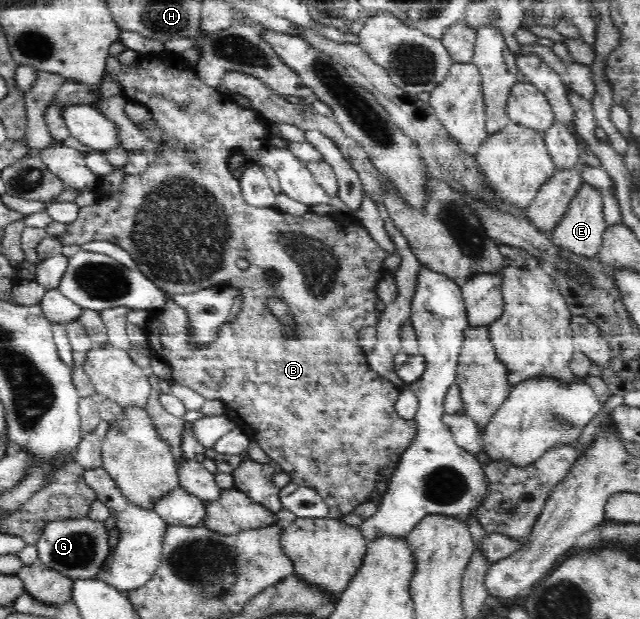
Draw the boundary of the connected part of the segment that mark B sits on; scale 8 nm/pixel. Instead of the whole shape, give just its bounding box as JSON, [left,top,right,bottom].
[56,53,417,519]

